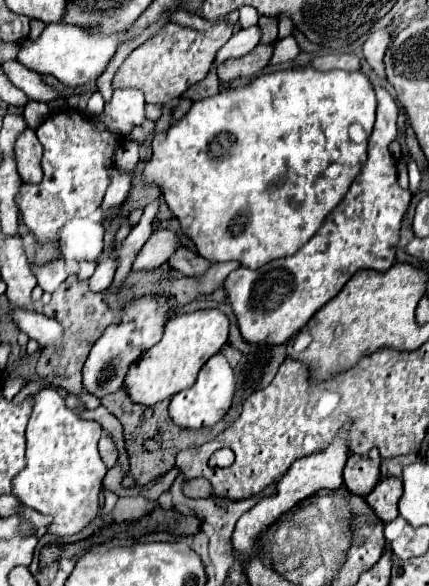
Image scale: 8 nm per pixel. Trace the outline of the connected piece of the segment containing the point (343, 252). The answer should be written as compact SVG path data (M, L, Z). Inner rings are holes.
M376 85L374 91L376 91L376 99L378 99L378 111L376 111L376 125L374 125L374 131L372 131L370 143L368 143L368 161L362 167L360 175L352 181L352 185L350 185L346 197L340 201L340 205L336 205L332 209L332 213L324 219L324 223L312 235L312 239L306 245L302 245L294 255L274 259L274 261L262 265L260 269L240 267L240 269L232 271L230 277L224 281L224 289L228 293L234 313L238 317L240 333L248 343L260 343L260 341L266 341L272 345L286 343L310 321L310 317L322 305L326 305L332 297L336 297L342 291L342 287L350 281L350 277L356 271L360 271L360 269L386 271L394 265L394 253L396 253L396 245L398 245L398 237L400 237L400 225L408 211L412 193L398 185L396 159L388 151L388 143L398 133L396 131L396 119L398 119L396 99L382 85Z

